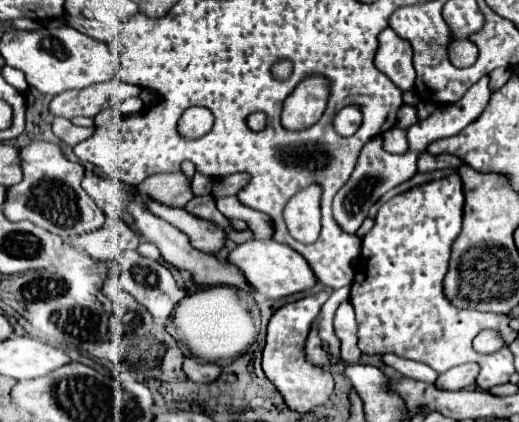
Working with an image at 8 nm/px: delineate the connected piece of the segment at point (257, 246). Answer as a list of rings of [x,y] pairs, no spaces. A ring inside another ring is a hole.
[[[272,238],[270,240],[250,240],[250,242],[236,246],[228,254],[226,262],[240,268],[240,274],[244,276],[244,280],[248,280],[248,284],[254,288],[254,292],[258,292],[264,298],[272,298],[272,300],[290,296],[294,292],[308,290],[316,284],[314,272],[310,270],[308,262],[290,246],[284,246]]]

